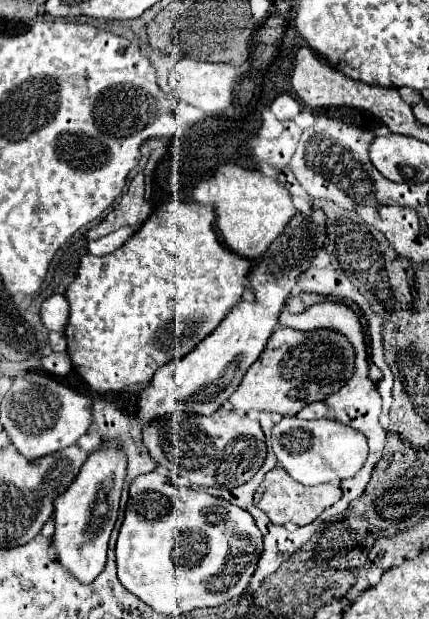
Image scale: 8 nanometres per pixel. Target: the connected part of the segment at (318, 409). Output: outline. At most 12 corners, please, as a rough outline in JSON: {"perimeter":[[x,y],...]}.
{"perimeter":[[311,403],[297,415],[301,419],[321,419],[327,415],[325,403]]}

